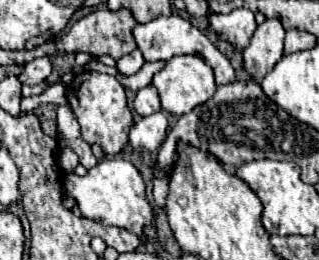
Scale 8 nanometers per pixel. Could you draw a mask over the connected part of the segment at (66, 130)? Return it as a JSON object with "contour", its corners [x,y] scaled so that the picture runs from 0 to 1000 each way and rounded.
{"contour":[[[197,400],[179,419],[179,492],[185,562],[229,569],[248,600],[248,623],[273,654],[292,646],[304,631],[304,608],[292,600],[285,562],[254,531],[248,477],[241,477],[241,462],[235,462],[235,446],[210,400]]]}

